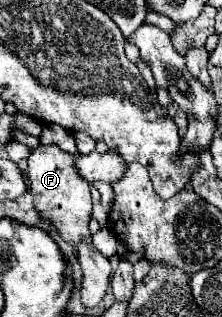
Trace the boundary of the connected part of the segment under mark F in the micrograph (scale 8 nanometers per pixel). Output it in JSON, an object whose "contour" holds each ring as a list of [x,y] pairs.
{"contour":[[[38,146],[28,156],[28,180],[30,180],[30,194],[34,198],[34,208],[38,216],[50,222],[58,234],[78,250],[78,244],[92,246],[88,222],[92,218],[92,200],[90,200],[90,184],[84,182],[72,164],[72,156],[58,146]]]}

